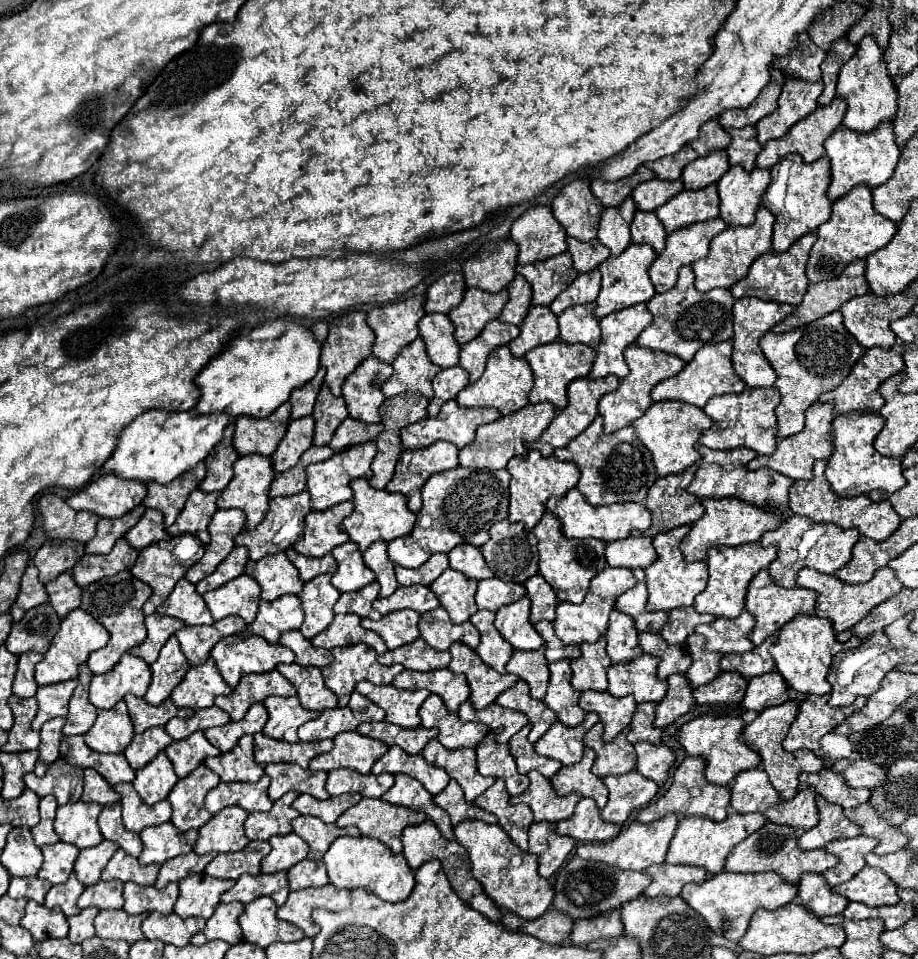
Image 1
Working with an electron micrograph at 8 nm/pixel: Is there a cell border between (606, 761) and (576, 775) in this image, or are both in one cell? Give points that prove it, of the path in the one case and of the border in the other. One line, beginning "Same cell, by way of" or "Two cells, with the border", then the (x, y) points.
Two cells, with the border (585, 748), (593, 749), (596, 752), (597, 757), (596, 762), (593, 764), (592, 767), (592, 773), (594, 775), (598, 775), (598, 777), (603, 778)

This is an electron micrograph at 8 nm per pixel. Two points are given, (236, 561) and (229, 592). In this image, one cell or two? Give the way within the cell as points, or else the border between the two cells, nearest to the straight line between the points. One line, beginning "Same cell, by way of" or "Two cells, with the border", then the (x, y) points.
Two cells, with the border (203, 596), (208, 591), (218, 589), (224, 583), (228, 583), (228, 581), (245, 574)

